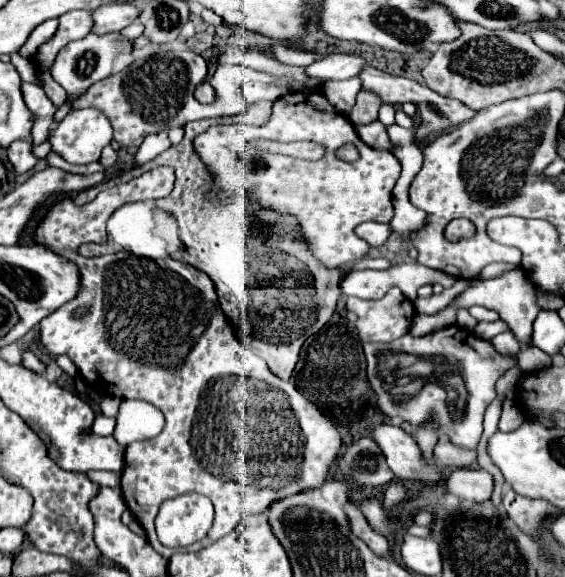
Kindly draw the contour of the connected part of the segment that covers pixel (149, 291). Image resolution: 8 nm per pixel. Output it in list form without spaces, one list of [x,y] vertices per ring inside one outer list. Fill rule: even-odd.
[[[158,166],[126,184],[100,192],[84,206],[76,206],[70,196],[60,196],[30,236],[34,244],[46,246],[74,262],[80,272],[80,290],[74,300],[40,322],[40,340],[46,350],[54,356],[70,356],[82,378],[104,392],[102,396],[150,402],[166,418],[162,434],[126,446],[120,482],[128,510],[146,530],[152,548],[164,558],[172,550],[166,550],[154,532],[156,510],[164,500],[186,492],[198,492],[212,500],[216,508],[214,526],[204,540],[182,552],[200,550],[232,532],[242,516],[262,514],[276,500],[320,488],[342,446],[332,420],[312,402],[304,400],[290,376],[286,380],[288,422],[296,422],[296,428],[284,432],[284,480],[280,480],[280,488],[276,488],[276,480],[268,488],[268,480],[260,480],[256,472],[248,472],[252,460],[240,460],[240,432],[236,432],[236,424],[228,416],[228,412],[236,412],[236,396],[240,396],[236,392],[236,384],[240,384],[236,356],[244,356],[250,348],[243,344],[232,324],[220,331],[222,306],[218,304],[212,280],[194,266],[172,258],[154,262],[128,254],[100,258],[82,258],[76,254],[80,244],[106,242],[106,220],[116,208],[128,202],[164,198],[172,192],[172,186],[174,170]],[[76,306],[90,306],[90,312],[82,320],[76,320],[72,318],[72,308]]]

